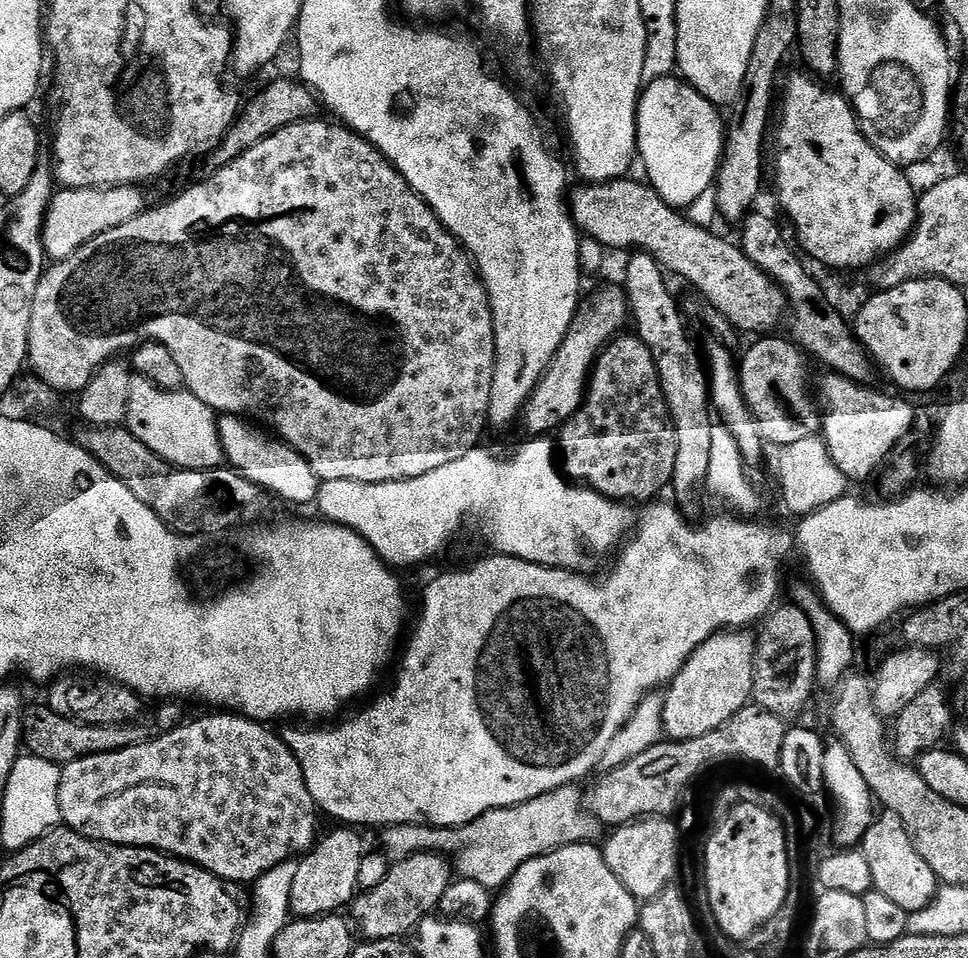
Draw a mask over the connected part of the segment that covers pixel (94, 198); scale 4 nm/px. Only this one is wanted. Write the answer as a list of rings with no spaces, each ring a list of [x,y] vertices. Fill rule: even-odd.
[[[123,184],[117,188],[66,188],[55,193],[44,219],[44,255],[55,262],[70,258],[86,242],[138,218],[149,207],[150,201],[144,197],[145,189],[140,186]]]

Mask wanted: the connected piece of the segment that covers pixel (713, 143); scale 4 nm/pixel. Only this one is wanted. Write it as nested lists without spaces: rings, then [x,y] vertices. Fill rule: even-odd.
[[[675,75],[663,76],[647,83],[641,91],[640,104],[636,108],[636,150],[639,163],[644,163],[648,171],[647,183],[671,208],[686,210],[702,194],[702,190],[716,183],[716,171],[720,169],[720,158],[724,155],[725,121],[721,109],[711,104],[697,88],[677,78]]]

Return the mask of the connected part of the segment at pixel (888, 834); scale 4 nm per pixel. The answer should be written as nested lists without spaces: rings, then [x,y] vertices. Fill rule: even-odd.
[[[884,810],[877,815],[870,830],[866,830],[862,851],[867,864],[870,865],[872,887],[875,891],[886,894],[886,898],[891,898],[909,914],[930,906],[938,891],[936,875],[934,870],[930,870],[930,866],[926,866],[926,858],[918,854],[898,814]]]

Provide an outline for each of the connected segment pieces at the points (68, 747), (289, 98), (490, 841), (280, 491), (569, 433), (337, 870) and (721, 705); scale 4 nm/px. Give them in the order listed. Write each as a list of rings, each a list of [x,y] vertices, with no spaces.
[[[47,706],[29,707],[24,718],[24,744],[31,755],[63,766],[78,758],[86,758],[94,754],[110,754],[118,750],[126,750],[130,746],[145,744],[150,738],[150,732],[147,732],[142,725],[143,723],[140,722],[83,724],[81,720],[73,720],[71,716],[58,714]]]
[[[299,79],[276,80],[268,84],[252,101],[245,103],[240,109],[236,123],[228,129],[227,136],[220,141],[215,149],[216,164],[223,166],[232,163],[248,148],[253,148],[258,142],[262,142],[270,134],[274,134],[279,128],[285,128],[291,124],[297,124],[303,120],[313,119],[317,115],[318,97],[307,84]]]
[[[569,786],[542,794],[530,802],[483,812],[464,828],[435,828],[432,824],[394,824],[383,829],[383,851],[393,861],[405,860],[419,852],[439,852],[454,861],[463,879],[482,882],[489,890],[503,889],[526,862],[571,844],[601,839],[602,825],[591,815],[579,787]]]
[[[224,414],[218,421],[224,459],[249,484],[256,484],[273,497],[281,496],[292,504],[311,505],[315,501],[322,481],[316,477],[302,454],[295,452],[289,444],[285,444],[275,435],[265,434],[255,423],[239,415]]]
[[[621,334],[604,347],[592,366],[584,401],[579,410],[560,425],[559,436],[558,452],[564,455],[563,475],[577,485],[593,488],[612,500],[631,502],[633,505],[647,505],[655,501],[659,497],[656,495],[671,485],[674,465],[678,463],[678,434],[662,394],[654,354],[650,354],[650,349],[640,336]]]
[[[340,826],[337,829],[325,840],[324,837],[317,839],[311,851],[297,863],[294,887],[290,889],[293,917],[331,916],[347,909],[357,895],[360,888],[358,869],[362,867],[362,858],[366,855],[364,840],[356,833],[359,831],[355,827]]]
[[[725,630],[716,633],[706,642],[702,642],[690,654],[690,658],[680,667],[680,672],[670,681],[665,697],[665,733],[673,740],[689,740],[702,738],[702,734],[710,734],[710,730],[718,730],[722,722],[730,722],[738,710],[749,707],[752,700],[752,687],[756,673],[756,653],[758,640],[748,630]]]

